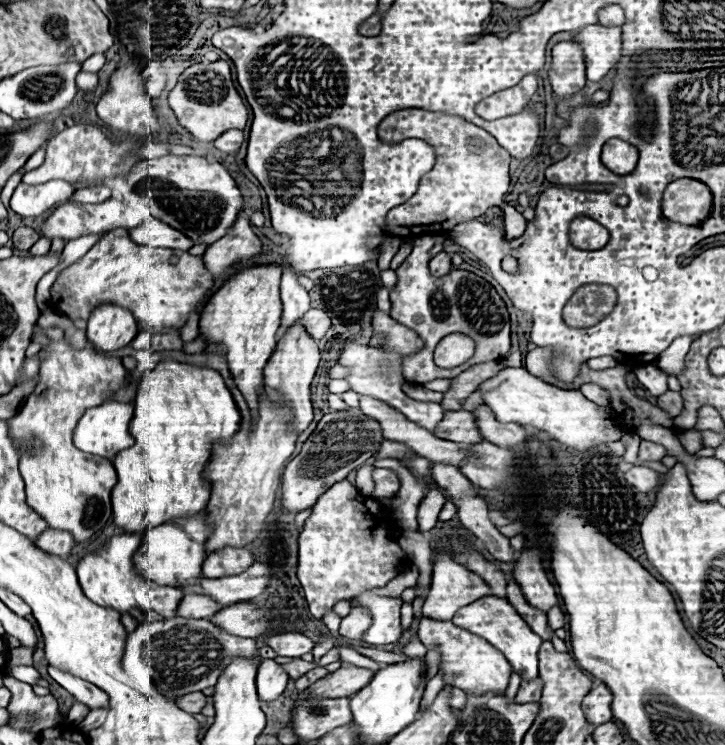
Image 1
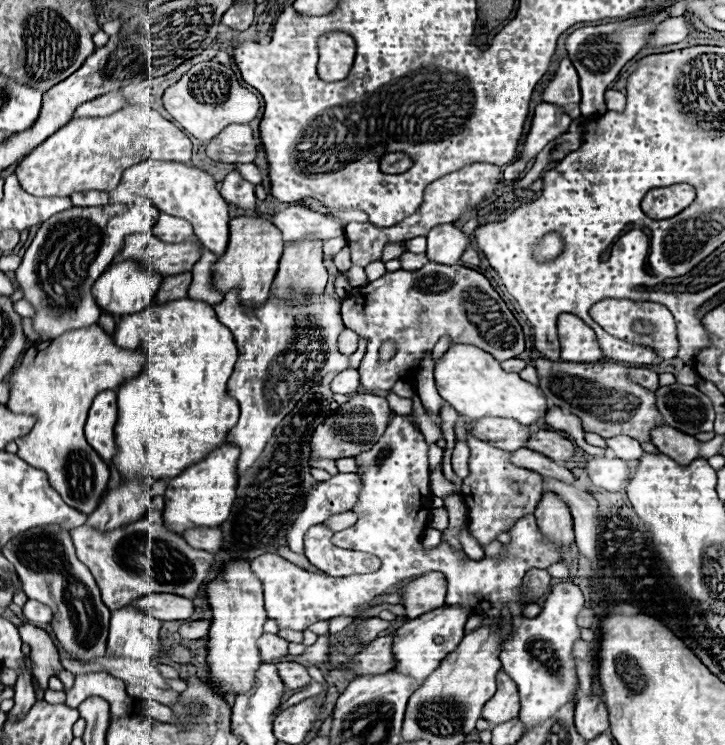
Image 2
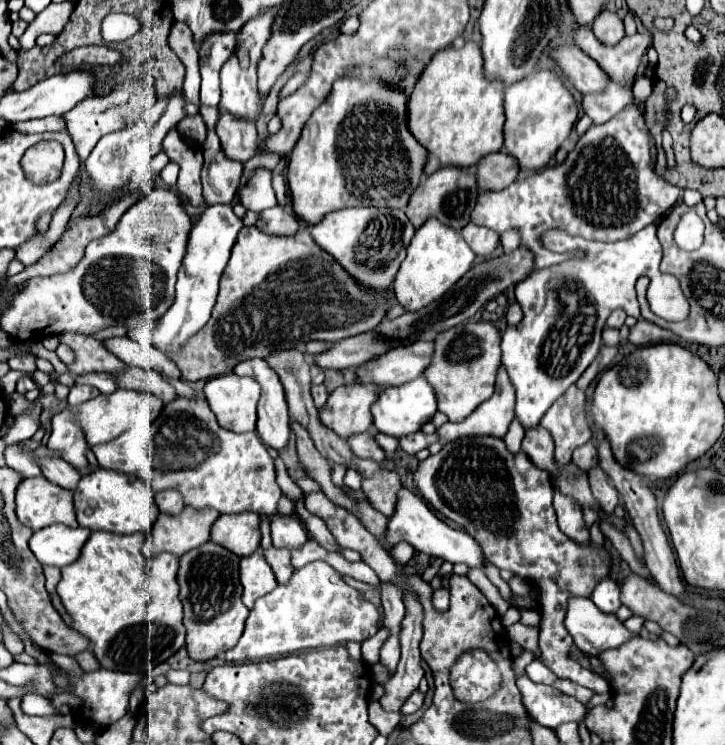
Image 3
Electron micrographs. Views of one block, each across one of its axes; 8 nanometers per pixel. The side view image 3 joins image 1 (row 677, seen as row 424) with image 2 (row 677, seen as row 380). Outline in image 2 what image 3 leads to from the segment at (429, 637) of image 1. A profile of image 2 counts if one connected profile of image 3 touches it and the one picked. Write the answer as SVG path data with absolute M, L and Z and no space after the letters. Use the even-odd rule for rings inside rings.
M500 670L498 672L498 690L492 696L492 700L488 700L484 704L482 718L486 718L492 724L500 724L500 722L508 722L508 720L516 718L518 712L520 712L518 688L516 688L514 680L504 670Z

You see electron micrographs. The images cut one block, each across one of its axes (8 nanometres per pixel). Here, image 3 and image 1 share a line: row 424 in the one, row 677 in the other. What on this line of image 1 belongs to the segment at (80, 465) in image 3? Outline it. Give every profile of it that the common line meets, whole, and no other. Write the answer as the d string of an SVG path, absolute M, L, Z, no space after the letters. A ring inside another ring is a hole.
M50 666L50 676L62 688L66 688L78 702L86 704L88 708L106 708L108 706L108 696L100 688L96 688L94 684L88 684L86 680L80 680L80 678L72 676L70 672L58 670L56 666Z

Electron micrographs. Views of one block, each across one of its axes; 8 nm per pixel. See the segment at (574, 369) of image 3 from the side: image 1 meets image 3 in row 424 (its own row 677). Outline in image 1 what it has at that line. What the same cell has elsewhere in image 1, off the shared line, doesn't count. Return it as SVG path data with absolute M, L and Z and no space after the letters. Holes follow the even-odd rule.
M484 596L464 608L460 608L452 622L464 630L470 630L472 634L478 634L486 638L494 648L498 648L506 660L520 672L524 680L538 678L538 650L542 644L542 638L530 630L530 626L518 616L514 606L506 598L498 596Z

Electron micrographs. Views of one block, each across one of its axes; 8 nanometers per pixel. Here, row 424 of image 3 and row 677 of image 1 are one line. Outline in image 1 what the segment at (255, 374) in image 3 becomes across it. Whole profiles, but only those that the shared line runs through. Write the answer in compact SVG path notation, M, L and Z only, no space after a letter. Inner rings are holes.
M262 660L258 666L258 694L262 700L276 700L288 686L288 672L274 660Z

